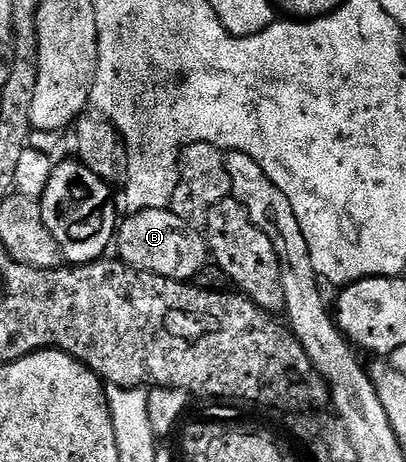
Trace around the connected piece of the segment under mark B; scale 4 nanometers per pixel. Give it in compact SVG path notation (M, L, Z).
M159 208L137 212L127 217L129 220L119 225L119 259L137 272L152 272L155 276L165 276L171 280L191 281L204 268L206 244L203 239L191 236L184 224L172 213L172 210Z

